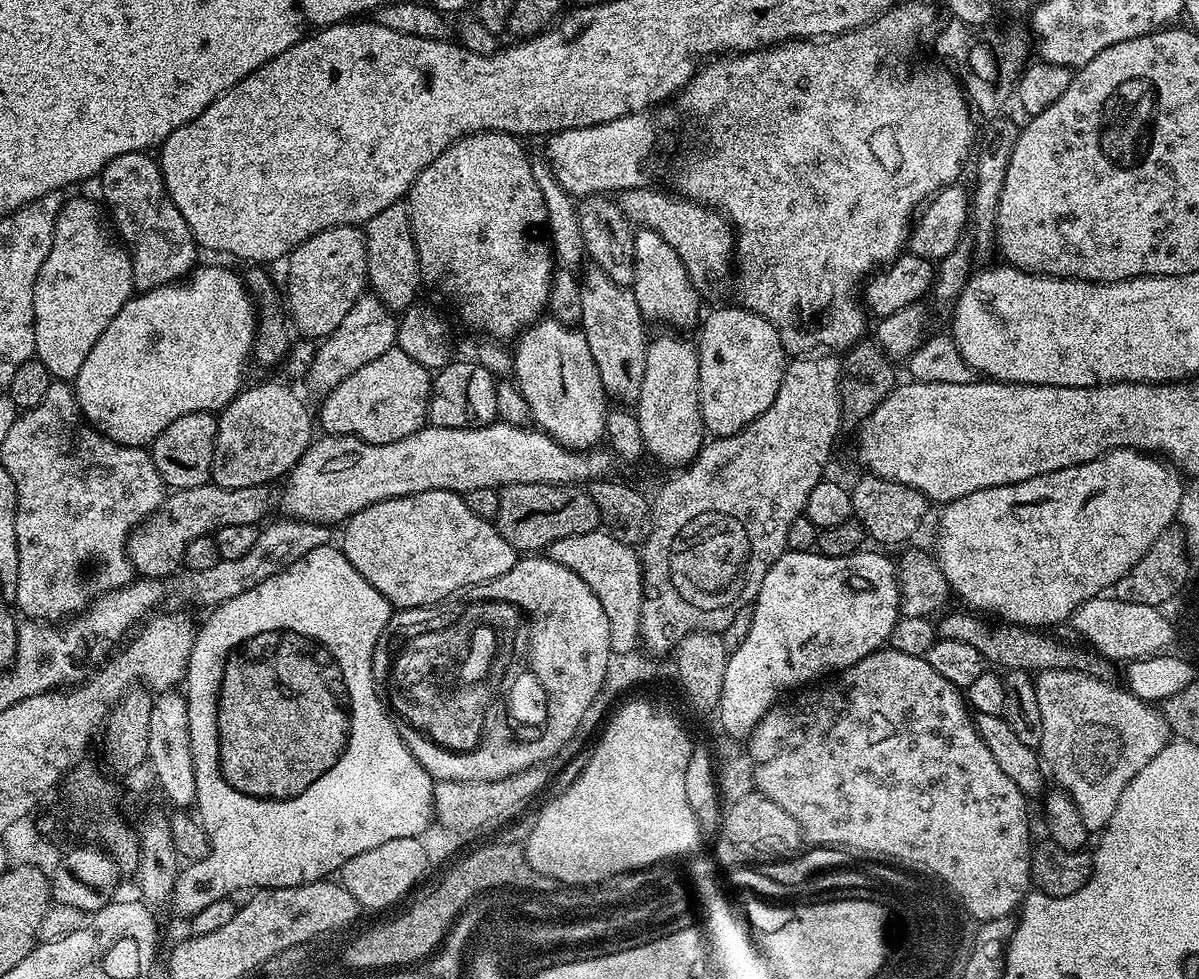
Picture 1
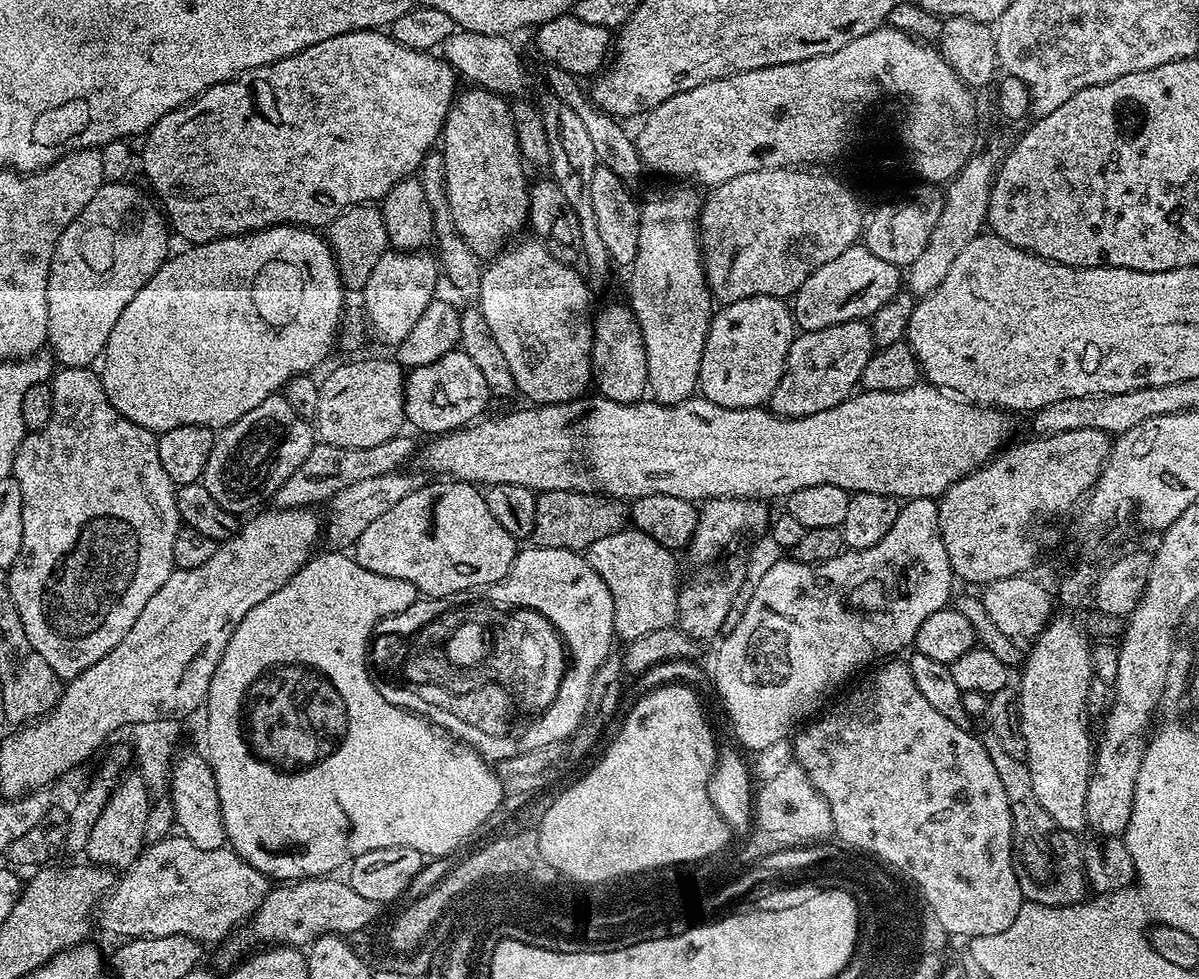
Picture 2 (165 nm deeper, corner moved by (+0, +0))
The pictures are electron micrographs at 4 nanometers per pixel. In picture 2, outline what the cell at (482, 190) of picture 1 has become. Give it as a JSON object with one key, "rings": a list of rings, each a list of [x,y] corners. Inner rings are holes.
{"rings":[[[485,88],[465,89],[448,109],[444,123],[444,186],[457,233],[473,254],[492,258],[509,243],[508,236],[519,237],[528,224],[530,180],[524,177],[526,168],[516,137],[517,119],[513,109],[508,109],[509,101]]]}

